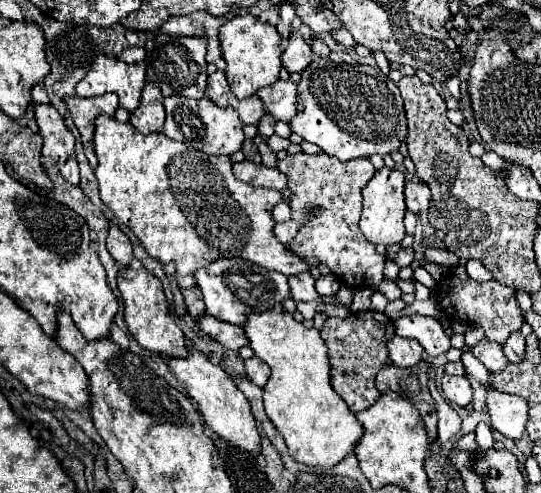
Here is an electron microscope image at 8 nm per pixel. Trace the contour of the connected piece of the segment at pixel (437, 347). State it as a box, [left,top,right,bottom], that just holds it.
[395,315,451,357]

